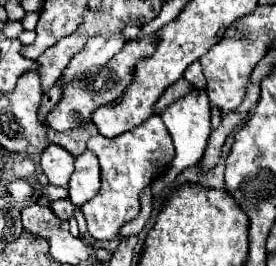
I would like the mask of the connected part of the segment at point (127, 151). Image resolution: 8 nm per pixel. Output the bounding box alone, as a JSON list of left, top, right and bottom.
[82,116,174,240]

